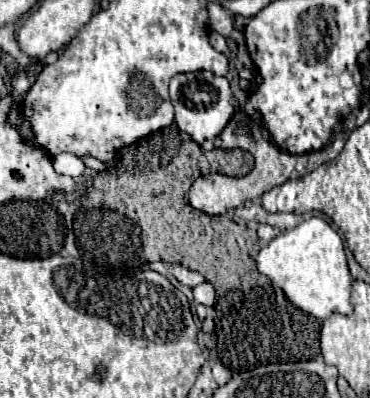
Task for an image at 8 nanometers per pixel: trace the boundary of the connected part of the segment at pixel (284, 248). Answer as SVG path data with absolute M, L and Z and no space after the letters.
M309 218L305 222L301 222L297 228L277 236L271 240L269 246L259 250L257 256L257 268L261 274L265 274L273 284L277 284L285 296L289 298L289 302L297 308L301 308L303 312L309 312L311 316L325 320L331 314L339 312L339 314L351 314L351 274L349 274L349 266L347 266L347 258L345 258L345 248L343 248L343 240L341 236L321 218Z

